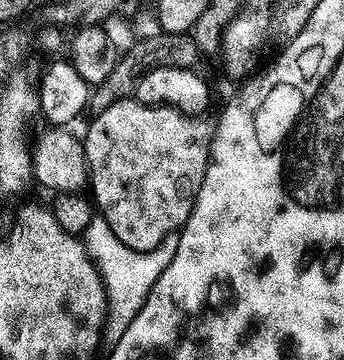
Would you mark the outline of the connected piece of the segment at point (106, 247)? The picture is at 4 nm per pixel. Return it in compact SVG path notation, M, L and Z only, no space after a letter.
M94 217L91 225L83 236L85 248L89 250L89 257L97 264L101 272L101 279L105 283L106 298L109 300L109 310L105 321L104 334L110 335L110 340L115 341L123 337L127 325L135 321L135 317L141 312L143 301L151 293L155 281L159 281L159 273L167 269L171 257L175 257L177 248L177 235L171 234L162 241L154 251L133 251L107 225L107 221L100 217Z

